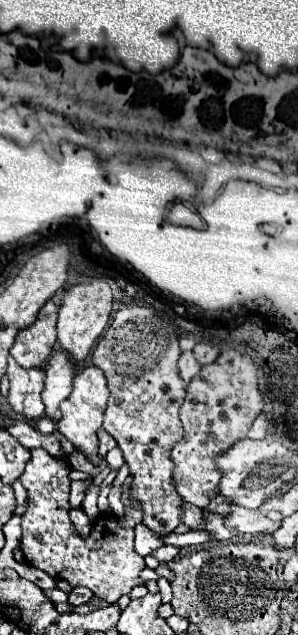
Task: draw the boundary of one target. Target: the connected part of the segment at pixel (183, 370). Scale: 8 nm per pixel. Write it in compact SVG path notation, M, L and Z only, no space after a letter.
M186 351L186 353L182 353L182 357L180 357L180 361L178 361L178 367L180 367L180 375L182 375L182 379L184 379L184 383L190 383L192 381L192 377L194 375L198 375L200 373L200 363L196 363L196 359L194 359L194 355L192 355L192 351Z

